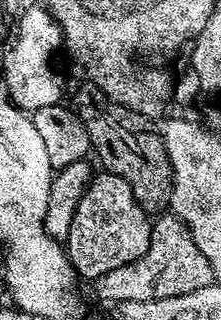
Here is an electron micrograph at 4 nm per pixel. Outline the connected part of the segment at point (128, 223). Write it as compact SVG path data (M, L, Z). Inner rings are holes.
M108 172L94 173L79 200L79 206L75 208L75 220L71 220L67 239L69 262L82 279L95 280L115 268L123 268L123 264L131 264L142 258L151 244L152 231L153 222L150 215L135 200L135 192L131 192L131 184L127 184L123 176L115 176Z

